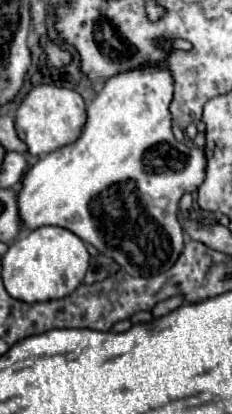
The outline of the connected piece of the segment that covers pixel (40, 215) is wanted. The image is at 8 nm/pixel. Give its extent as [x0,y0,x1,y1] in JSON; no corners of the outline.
[18,61,206,277]

